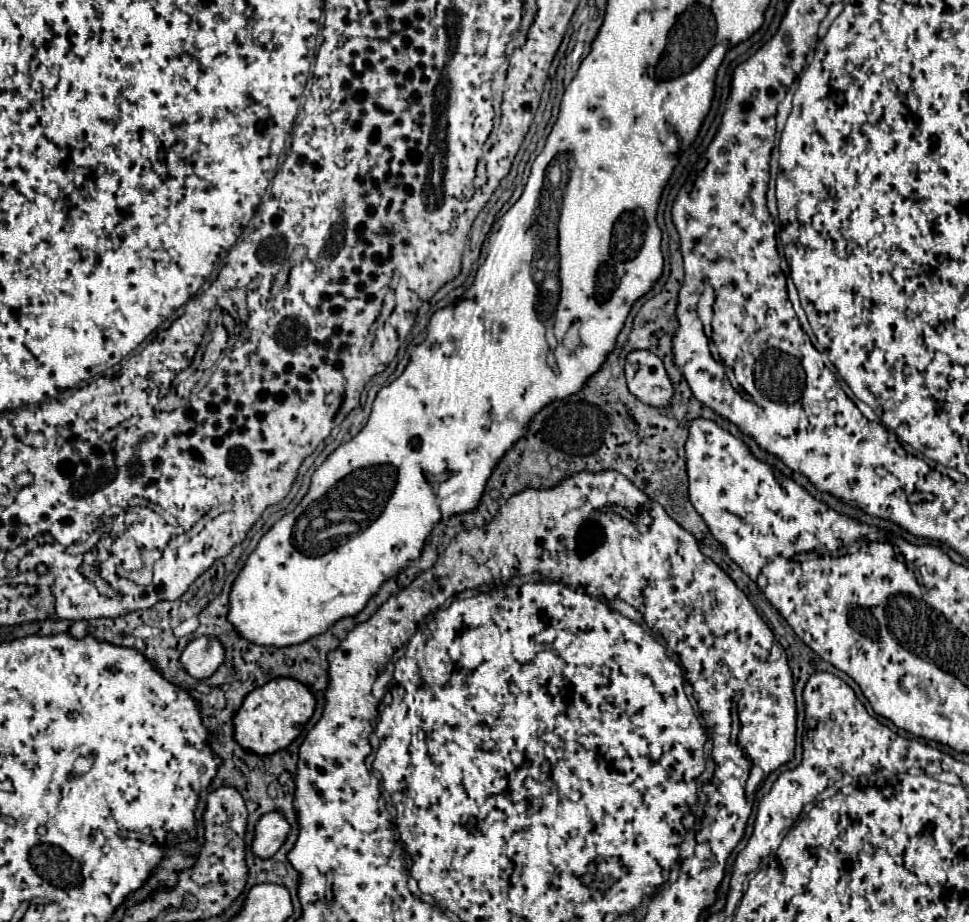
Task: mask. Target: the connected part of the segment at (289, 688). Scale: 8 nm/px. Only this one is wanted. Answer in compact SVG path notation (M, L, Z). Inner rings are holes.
M275 678L261 688L255 688L243 700L241 708L233 716L235 732L233 738L251 754L273 754L287 748L301 732L303 724L311 718L315 708L315 698L307 686L291 678Z

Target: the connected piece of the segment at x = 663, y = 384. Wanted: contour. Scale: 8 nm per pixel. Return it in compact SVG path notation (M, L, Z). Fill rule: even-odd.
M633 350L627 354L625 378L631 394L649 406L663 408L673 396L673 386L663 362L649 350Z

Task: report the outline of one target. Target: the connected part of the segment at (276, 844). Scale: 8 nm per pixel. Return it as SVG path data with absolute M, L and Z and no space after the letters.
M279 812L265 814L255 826L251 852L263 860L271 858L281 848L281 844L285 842L287 832L289 832L289 824Z

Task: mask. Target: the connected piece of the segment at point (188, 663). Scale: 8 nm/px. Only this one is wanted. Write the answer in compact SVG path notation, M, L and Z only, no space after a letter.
M201 636L187 644L181 654L181 666L193 678L209 678L223 662L223 646L217 638Z

